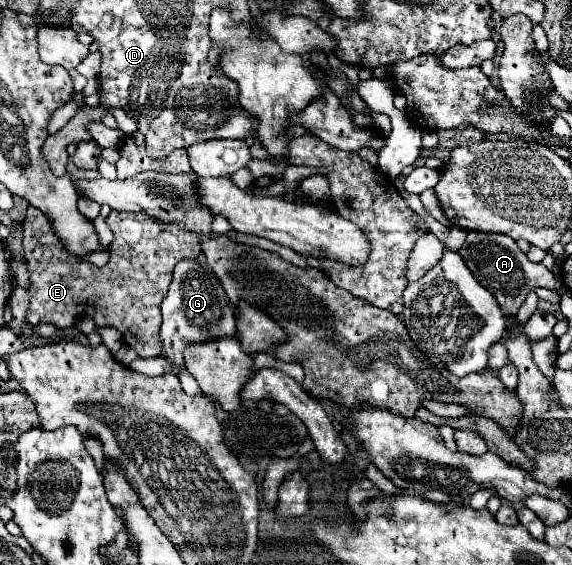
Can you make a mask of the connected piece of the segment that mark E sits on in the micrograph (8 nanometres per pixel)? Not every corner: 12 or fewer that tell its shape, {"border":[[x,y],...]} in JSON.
{"border":[[27,209],[31,325],[97,315],[161,355],[161,301],[199,235],[111,211],[111,259],[69,255]]}

